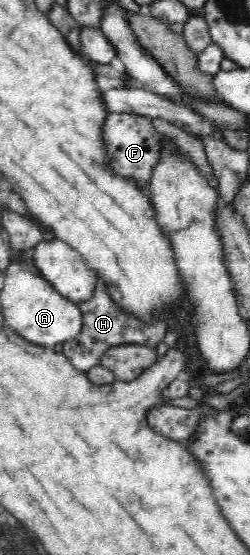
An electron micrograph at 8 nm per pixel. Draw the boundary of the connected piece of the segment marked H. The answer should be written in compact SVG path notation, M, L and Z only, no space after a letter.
M104 281L101 284L97 282L93 297L86 302L79 303L78 306L83 316L83 328L81 333L67 341L69 349L64 348L62 354L75 369L84 373L96 365L100 365L101 358L111 347L123 344L142 344L149 348L156 348L156 345L163 341L167 332L165 321L145 324L125 316L125 312L121 312L121 309L111 301Z

